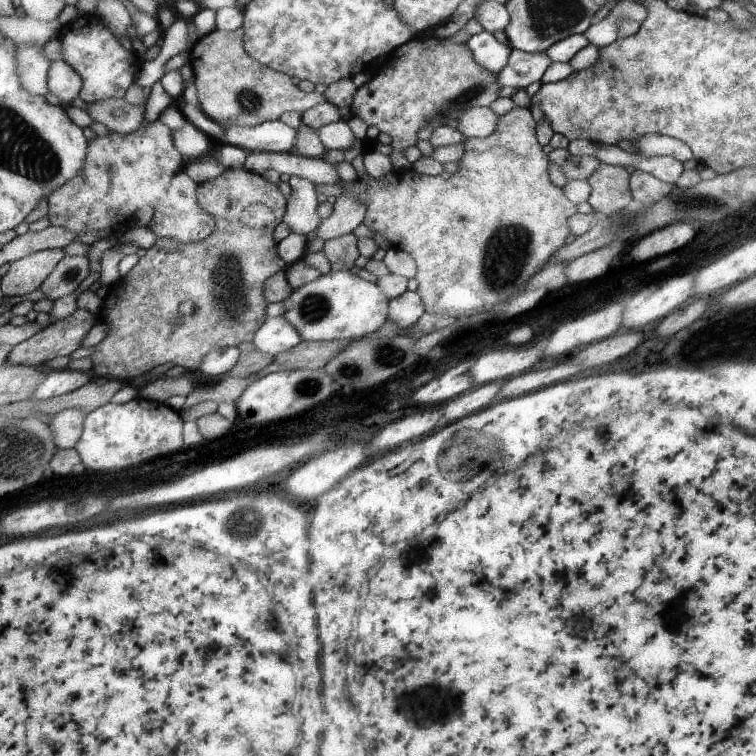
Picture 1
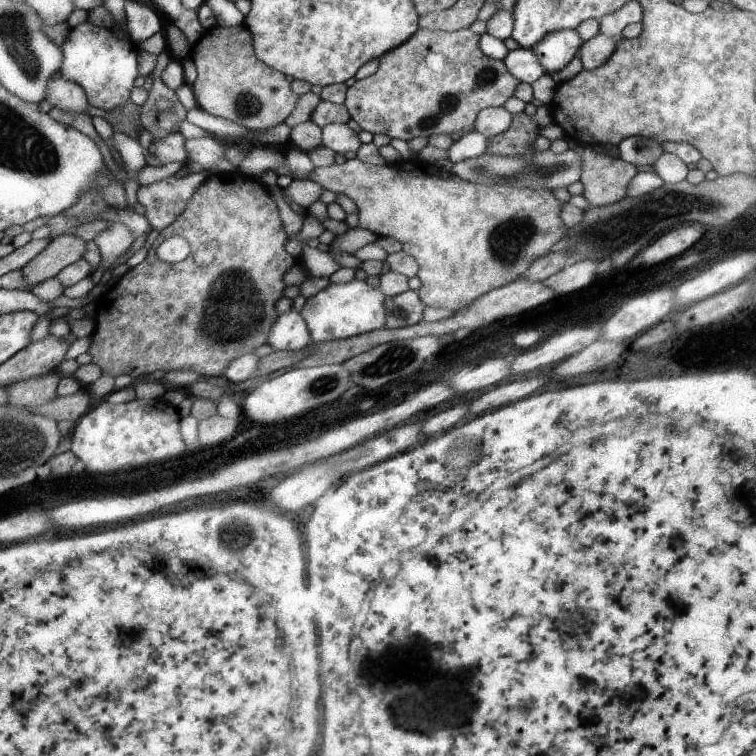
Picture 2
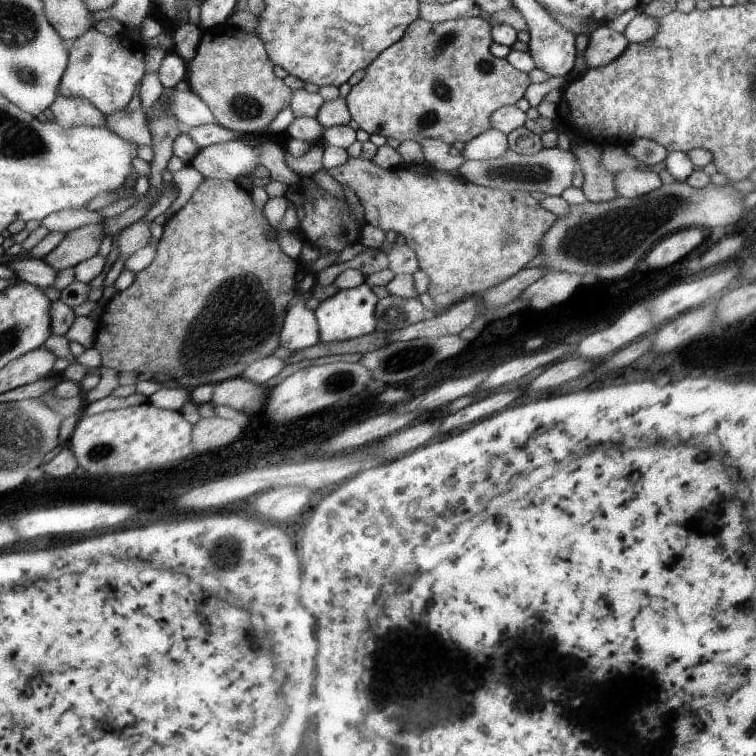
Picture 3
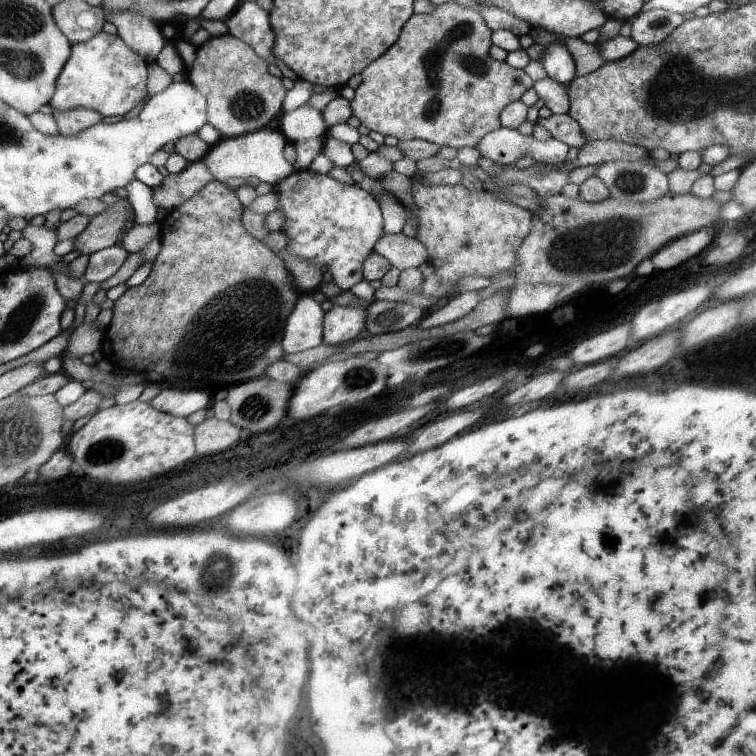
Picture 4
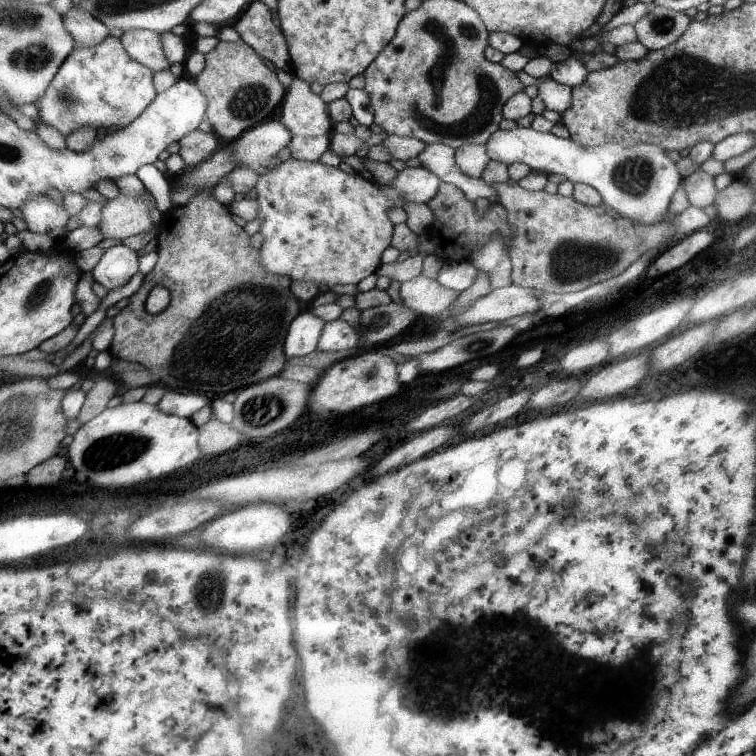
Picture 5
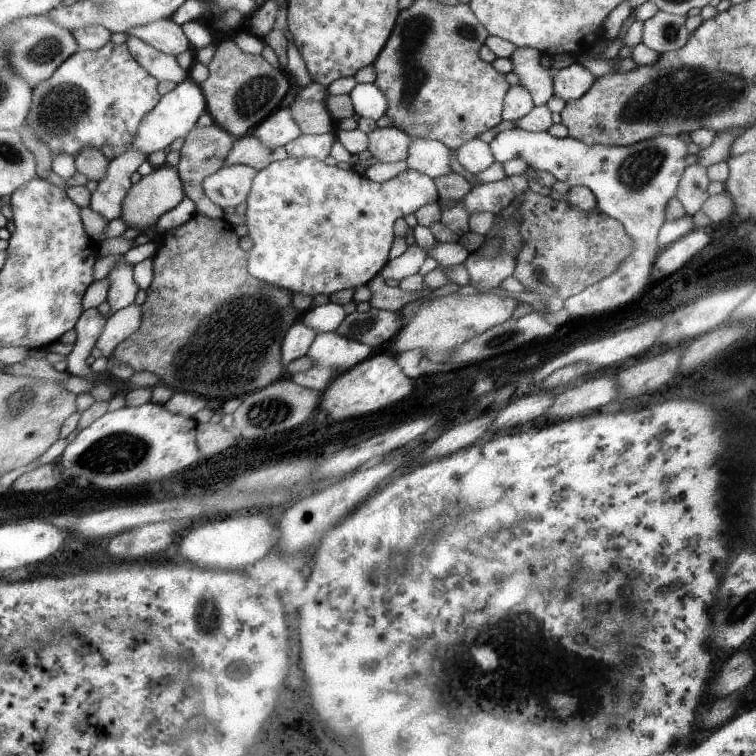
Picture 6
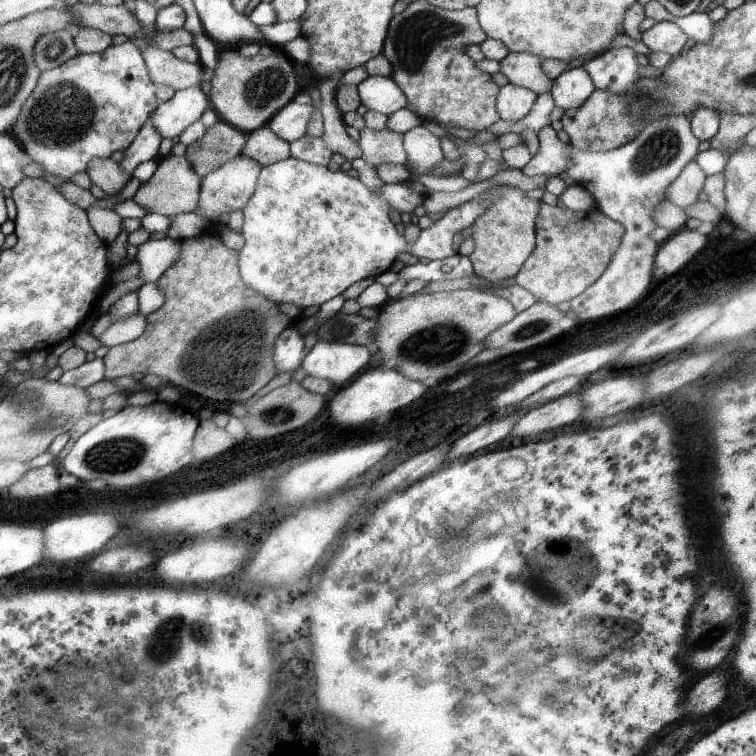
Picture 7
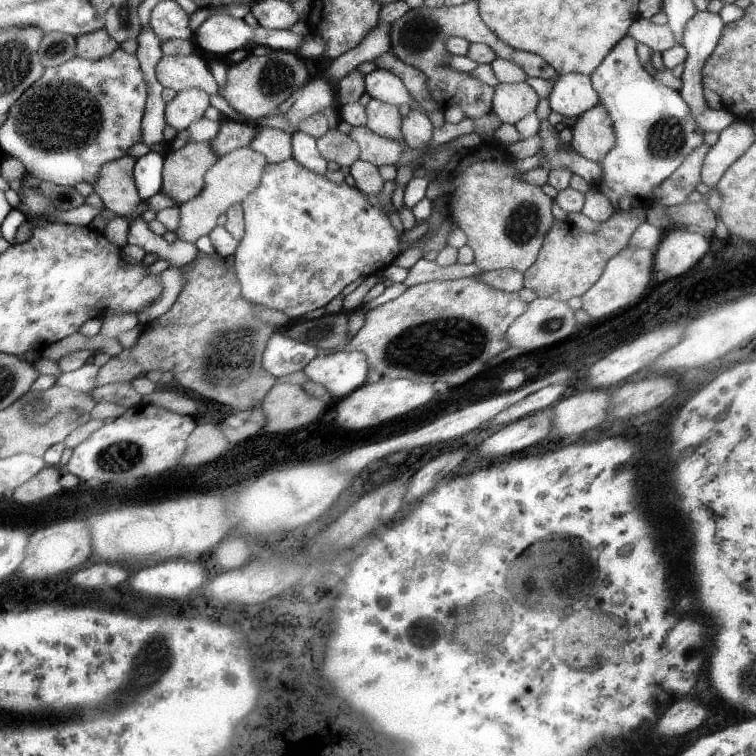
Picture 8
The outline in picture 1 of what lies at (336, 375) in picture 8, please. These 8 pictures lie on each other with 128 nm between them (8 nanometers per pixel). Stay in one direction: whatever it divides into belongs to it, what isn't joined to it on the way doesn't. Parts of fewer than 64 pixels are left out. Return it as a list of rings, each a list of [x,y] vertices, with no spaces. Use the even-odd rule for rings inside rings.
[[[331,270],[328,274],[320,274],[320,278],[316,278],[314,282],[308,282],[296,290],[292,290],[292,294],[286,300],[280,300],[285,311],[282,318],[286,318],[304,341],[333,341],[345,340],[354,341],[374,334],[378,328],[386,322],[390,316],[390,300],[387,295],[380,292],[377,284],[370,284],[369,281],[362,280],[356,274],[352,274],[350,270],[336,271]]]

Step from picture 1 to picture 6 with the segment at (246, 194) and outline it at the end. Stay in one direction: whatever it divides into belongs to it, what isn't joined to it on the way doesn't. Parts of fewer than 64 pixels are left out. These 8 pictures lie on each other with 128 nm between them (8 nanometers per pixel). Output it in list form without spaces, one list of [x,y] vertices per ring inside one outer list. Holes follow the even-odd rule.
[[[195,213],[187,222],[180,226],[171,228],[161,235],[159,245],[157,246],[154,257],[154,276],[152,282],[147,288],[147,296],[144,303],[140,306],[142,309],[142,322],[140,322],[140,328],[130,334],[128,338],[124,338],[116,348],[114,352],[110,354],[109,358],[112,358],[116,364],[126,364],[131,366],[134,372],[142,372],[146,370],[148,372],[156,373],[162,379],[162,382],[167,383],[175,391],[184,391],[200,394],[209,399],[222,399],[222,398],[234,398],[238,396],[244,396],[256,390],[263,389],[265,386],[271,385],[272,382],[278,381],[285,376],[286,365],[284,365],[282,358],[282,346],[283,338],[287,334],[287,330],[294,325],[294,320],[298,318],[296,309],[290,306],[290,290],[282,290],[278,286],[272,286],[264,280],[256,278],[250,273],[247,268],[250,255],[248,251],[240,248],[238,244],[238,236],[236,232],[232,230],[232,224],[226,224],[226,220],[223,218],[208,218],[206,214]],[[210,342],[210,384],[208,384],[208,376],[206,380],[200,378],[200,362],[204,360],[202,354],[206,354],[208,350],[208,344]]]

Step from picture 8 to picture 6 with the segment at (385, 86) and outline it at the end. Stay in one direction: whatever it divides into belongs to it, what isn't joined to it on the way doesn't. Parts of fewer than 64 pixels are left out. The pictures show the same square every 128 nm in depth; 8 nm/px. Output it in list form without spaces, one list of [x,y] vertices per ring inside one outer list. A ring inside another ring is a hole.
[[[356,83],[350,95],[354,99],[355,113],[359,116],[377,121],[386,115],[388,98],[374,83]]]

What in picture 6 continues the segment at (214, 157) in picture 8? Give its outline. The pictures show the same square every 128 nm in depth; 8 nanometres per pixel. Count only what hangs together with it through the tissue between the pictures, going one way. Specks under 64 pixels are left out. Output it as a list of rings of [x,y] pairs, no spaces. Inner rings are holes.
[[[164,164],[157,167],[152,174],[143,176],[140,182],[133,184],[122,202],[122,216],[128,228],[140,230],[140,234],[148,236],[149,241],[154,241],[159,235],[155,230],[158,218],[165,212],[176,208],[187,196],[187,191],[183,189],[183,181],[179,177],[177,167],[170,167]]]

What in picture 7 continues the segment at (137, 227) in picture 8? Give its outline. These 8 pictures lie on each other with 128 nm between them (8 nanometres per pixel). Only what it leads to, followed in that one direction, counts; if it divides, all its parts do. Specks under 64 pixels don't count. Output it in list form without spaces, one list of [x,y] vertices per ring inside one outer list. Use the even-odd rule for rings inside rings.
[[[168,236],[159,240],[147,240],[138,247],[135,261],[140,264],[138,276],[143,284],[158,280],[182,254],[182,241]]]

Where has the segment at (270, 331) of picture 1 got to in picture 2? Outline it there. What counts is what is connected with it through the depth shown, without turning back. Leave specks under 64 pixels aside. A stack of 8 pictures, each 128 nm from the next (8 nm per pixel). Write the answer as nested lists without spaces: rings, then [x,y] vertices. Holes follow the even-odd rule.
[[[292,309],[276,318],[267,342],[275,351],[297,351],[304,349],[310,340],[310,330],[302,314]]]

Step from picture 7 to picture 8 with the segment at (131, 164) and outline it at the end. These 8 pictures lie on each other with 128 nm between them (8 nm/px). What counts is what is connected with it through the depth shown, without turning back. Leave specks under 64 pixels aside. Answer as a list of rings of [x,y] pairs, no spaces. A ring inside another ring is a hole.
[[[147,26],[142,28],[137,42],[139,45],[137,58],[148,87],[148,102],[143,117],[143,143],[152,148],[162,142],[165,127],[166,103],[161,96],[164,89],[155,72],[159,59],[163,56],[160,48],[163,41]]]

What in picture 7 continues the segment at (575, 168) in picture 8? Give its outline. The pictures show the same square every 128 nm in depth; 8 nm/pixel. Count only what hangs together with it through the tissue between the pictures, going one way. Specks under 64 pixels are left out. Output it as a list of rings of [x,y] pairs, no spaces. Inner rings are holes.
[[[551,124],[544,126],[544,130],[538,132],[538,152],[526,166],[520,169],[523,174],[530,177],[536,176],[536,174],[559,175],[568,166],[571,166],[572,154],[568,152],[567,144],[562,142],[556,133],[557,131],[552,128]]]

